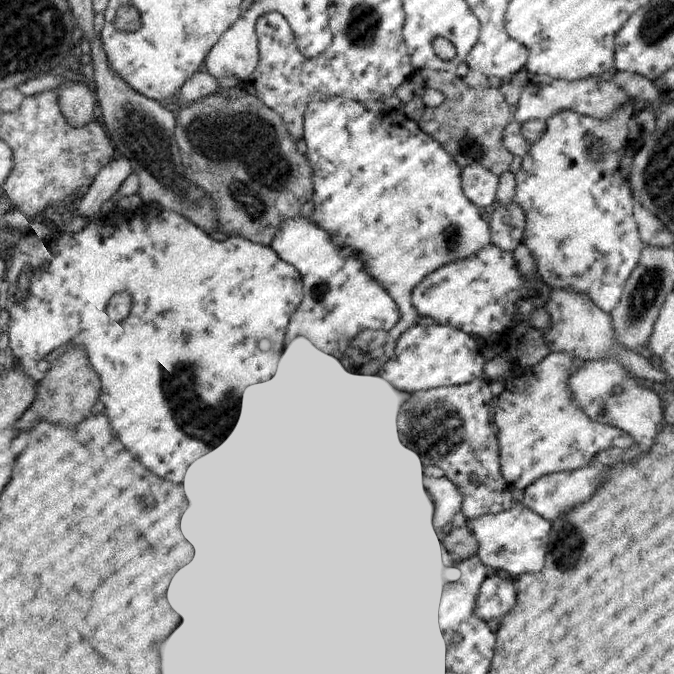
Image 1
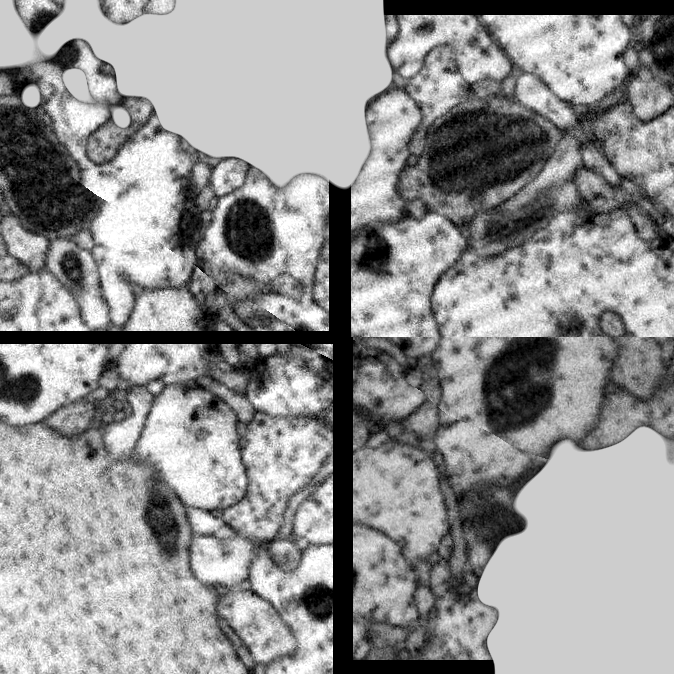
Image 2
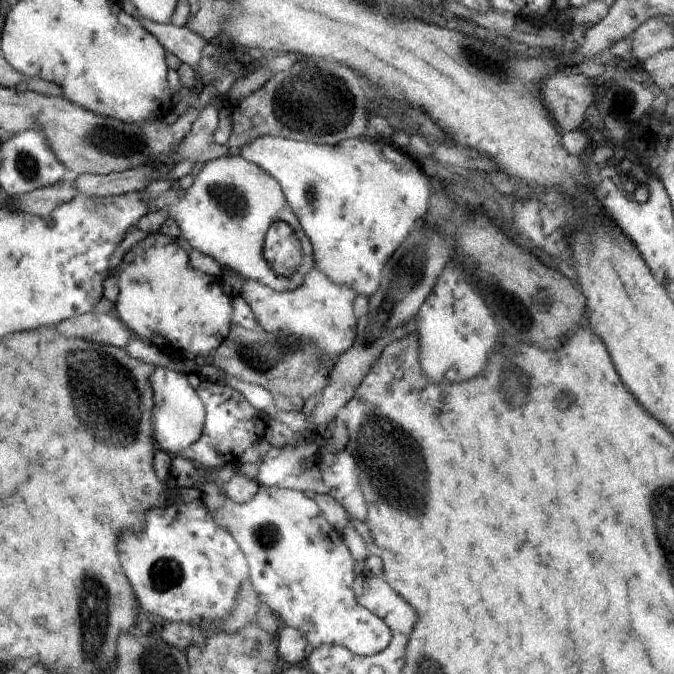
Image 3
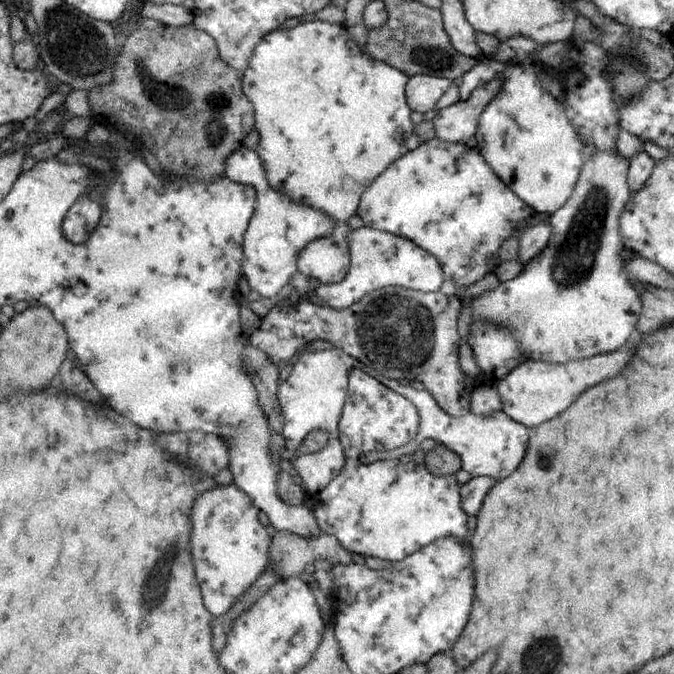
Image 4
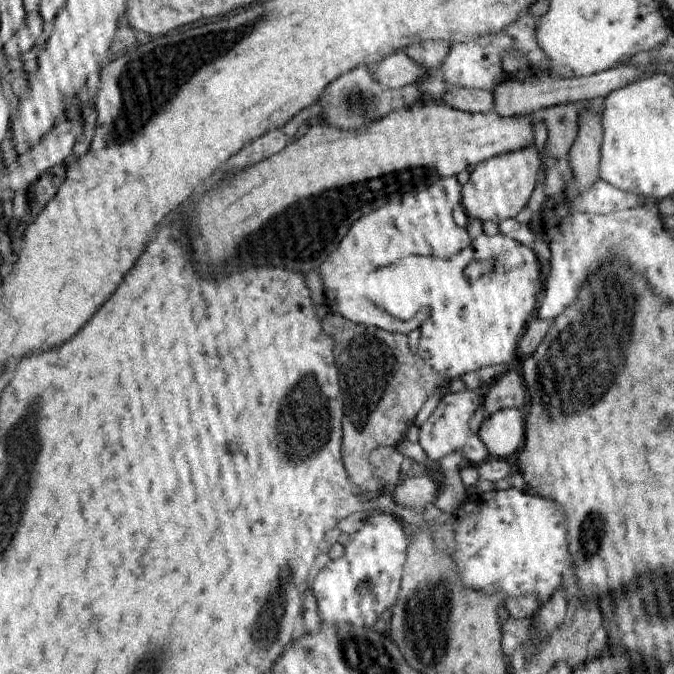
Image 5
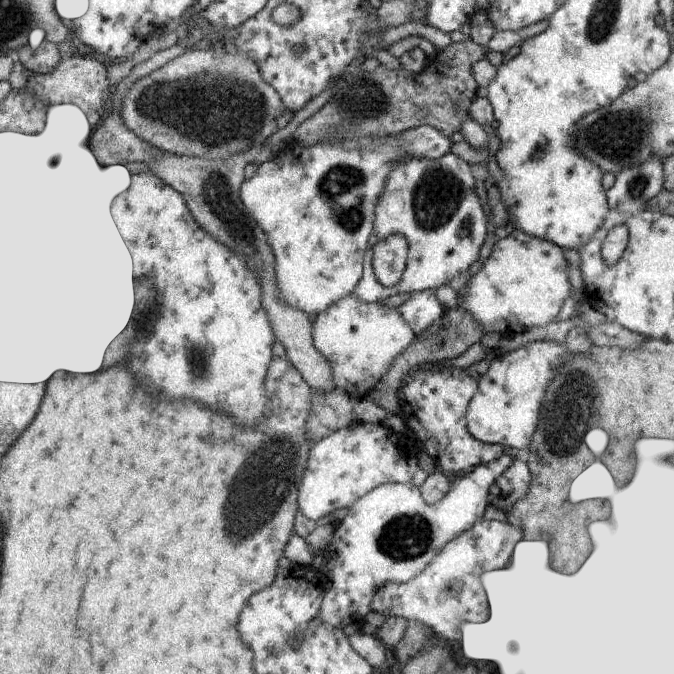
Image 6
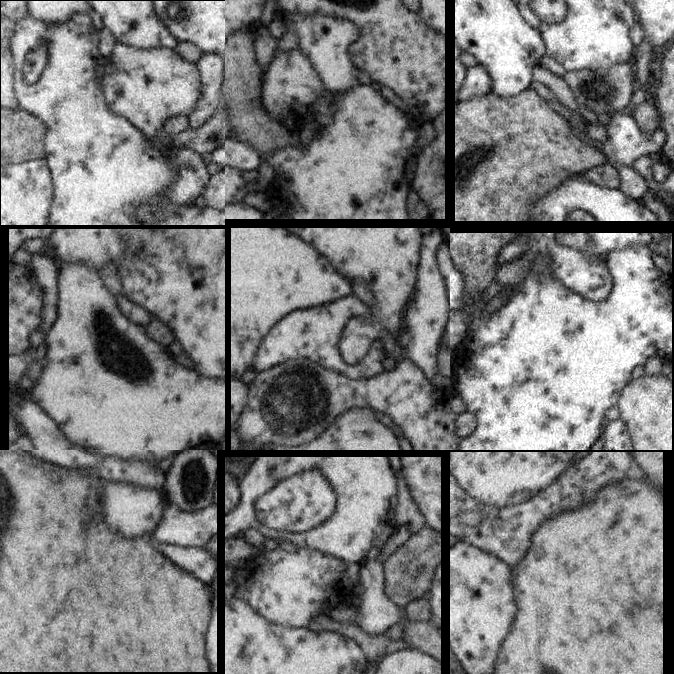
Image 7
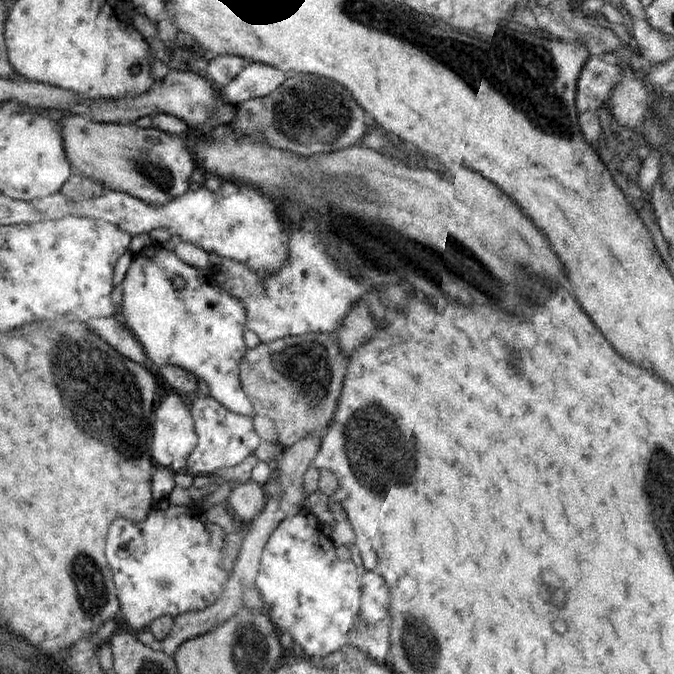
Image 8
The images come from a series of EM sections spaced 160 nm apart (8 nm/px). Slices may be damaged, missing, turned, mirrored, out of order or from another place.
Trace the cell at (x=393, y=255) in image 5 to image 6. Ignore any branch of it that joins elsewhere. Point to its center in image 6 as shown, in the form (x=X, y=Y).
(x=359, y=340)

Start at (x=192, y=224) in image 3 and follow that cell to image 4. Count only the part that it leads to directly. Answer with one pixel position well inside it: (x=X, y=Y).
(x=328, y=118)

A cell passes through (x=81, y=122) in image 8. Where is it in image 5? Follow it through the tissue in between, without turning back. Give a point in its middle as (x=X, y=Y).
(x=499, y=188)

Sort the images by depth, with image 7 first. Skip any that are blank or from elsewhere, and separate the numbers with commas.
7, 4, 1, 2, 6, 3, 8, 5

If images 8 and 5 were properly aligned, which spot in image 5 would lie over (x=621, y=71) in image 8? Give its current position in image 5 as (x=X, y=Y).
(x=54, y=81)

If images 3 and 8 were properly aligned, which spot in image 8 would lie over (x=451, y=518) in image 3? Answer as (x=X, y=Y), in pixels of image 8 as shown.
(x=453, y=508)

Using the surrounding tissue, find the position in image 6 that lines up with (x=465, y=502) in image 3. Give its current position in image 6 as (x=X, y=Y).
(x=208, y=502)

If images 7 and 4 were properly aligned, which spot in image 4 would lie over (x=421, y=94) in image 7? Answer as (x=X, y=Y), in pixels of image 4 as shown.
(x=242, y=39)

